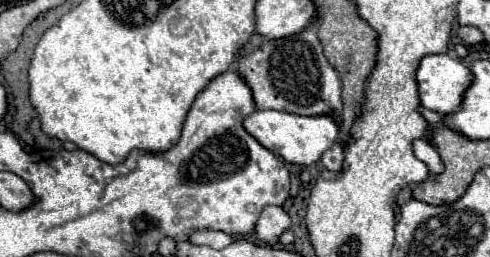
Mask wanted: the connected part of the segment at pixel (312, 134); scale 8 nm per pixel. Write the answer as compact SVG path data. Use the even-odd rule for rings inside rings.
M254 111L244 119L244 127L250 135L254 135L266 149L274 151L286 163L310 165L316 163L326 149L330 149L340 139L342 123L336 123L334 115L322 113L314 117L292 115L284 111Z

